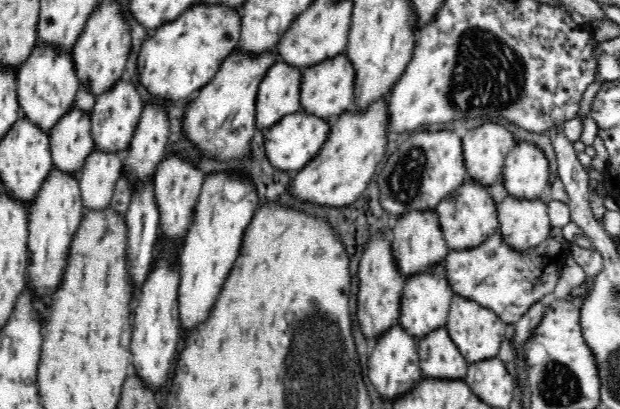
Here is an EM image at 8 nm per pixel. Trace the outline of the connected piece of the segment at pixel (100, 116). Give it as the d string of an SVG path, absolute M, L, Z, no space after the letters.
M121 80L110 92L97 100L89 113L94 151L105 155L115 154L115 156L121 157L118 153L129 149L144 107L145 105L139 98L135 86L124 80Z

